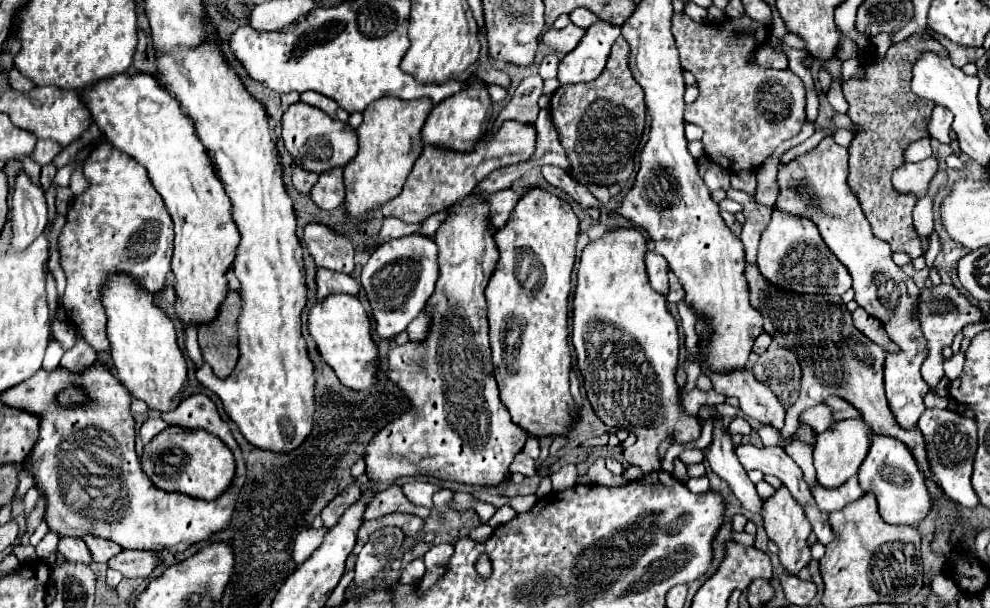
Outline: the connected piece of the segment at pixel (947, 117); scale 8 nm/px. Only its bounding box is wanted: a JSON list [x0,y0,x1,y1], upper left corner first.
[929,106,953,144]

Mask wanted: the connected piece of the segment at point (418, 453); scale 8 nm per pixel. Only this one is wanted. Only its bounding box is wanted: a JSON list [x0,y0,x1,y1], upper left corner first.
[367,196,527,486]

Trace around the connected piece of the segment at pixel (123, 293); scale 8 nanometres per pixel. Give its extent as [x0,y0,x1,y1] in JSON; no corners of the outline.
[103,274,187,412]

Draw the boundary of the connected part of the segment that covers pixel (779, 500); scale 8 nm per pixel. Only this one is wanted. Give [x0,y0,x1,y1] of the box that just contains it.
[761,486,811,574]

